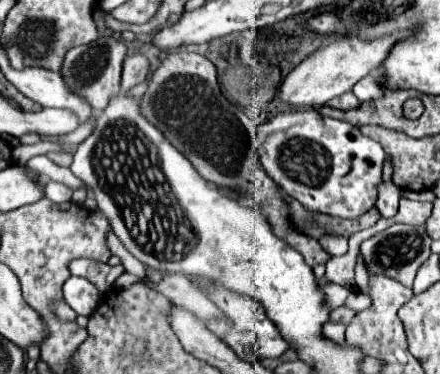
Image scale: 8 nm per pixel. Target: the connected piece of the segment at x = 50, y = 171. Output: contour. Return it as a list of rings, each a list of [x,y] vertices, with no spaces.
[[[41,155],[41,157],[33,157],[27,165],[29,165],[29,167],[33,167],[35,171],[39,171],[41,175],[45,175],[47,179],[61,181],[61,183],[69,185],[71,189],[85,187],[85,183],[81,183],[81,179],[75,179],[75,175],[73,175],[67,167],[59,167],[59,165],[55,165],[55,163],[53,163],[53,161],[49,161],[45,155]]]

